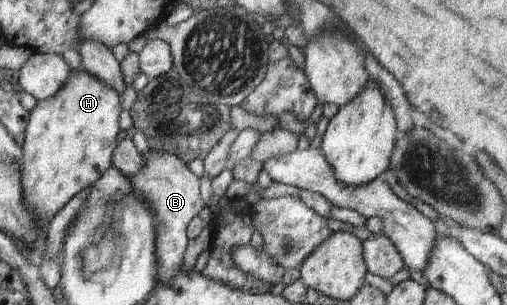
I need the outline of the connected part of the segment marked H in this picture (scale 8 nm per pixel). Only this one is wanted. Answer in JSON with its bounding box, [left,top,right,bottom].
[21,68,121,227]

